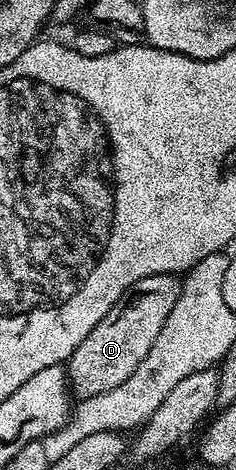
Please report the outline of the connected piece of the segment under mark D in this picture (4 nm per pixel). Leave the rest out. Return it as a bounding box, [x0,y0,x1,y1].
[66,274,181,399]

